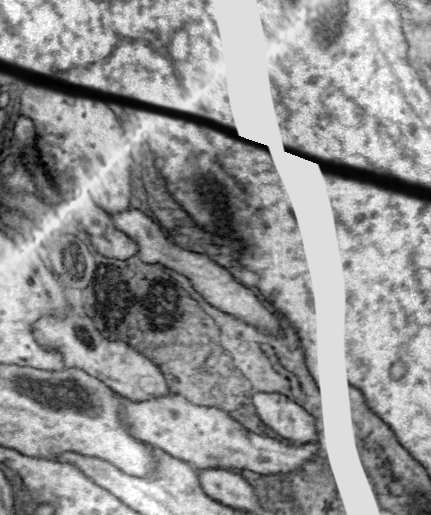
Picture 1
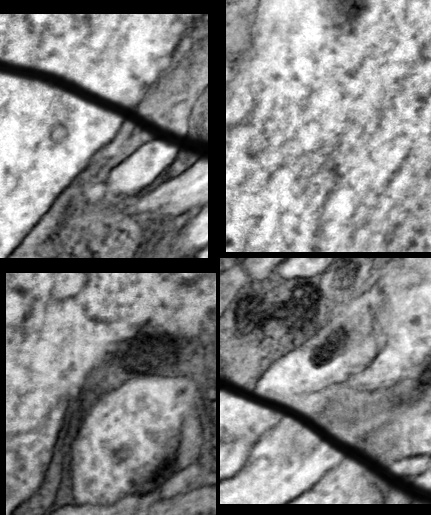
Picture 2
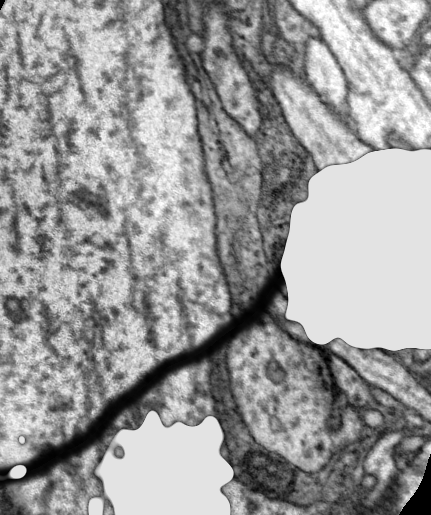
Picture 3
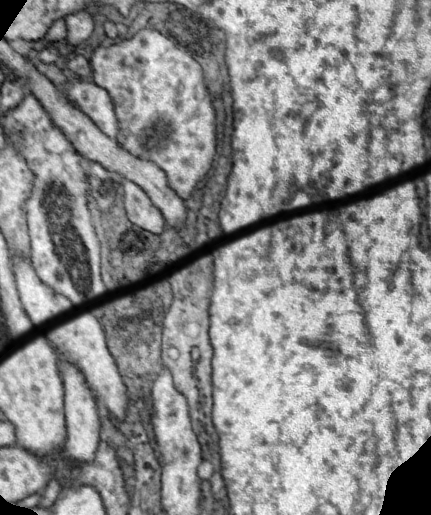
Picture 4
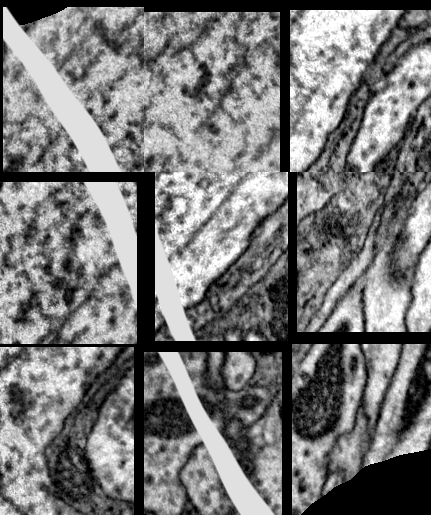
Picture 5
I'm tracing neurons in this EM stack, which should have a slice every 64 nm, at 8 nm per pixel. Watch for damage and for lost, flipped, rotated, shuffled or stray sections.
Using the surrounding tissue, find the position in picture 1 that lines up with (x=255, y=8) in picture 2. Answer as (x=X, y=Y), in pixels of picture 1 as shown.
(x=409, y=15)

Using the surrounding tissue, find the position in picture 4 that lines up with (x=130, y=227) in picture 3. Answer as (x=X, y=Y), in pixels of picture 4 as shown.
(x=296, y=305)

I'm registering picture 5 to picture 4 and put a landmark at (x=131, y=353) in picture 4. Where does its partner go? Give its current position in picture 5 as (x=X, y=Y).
(x=366, y=204)

